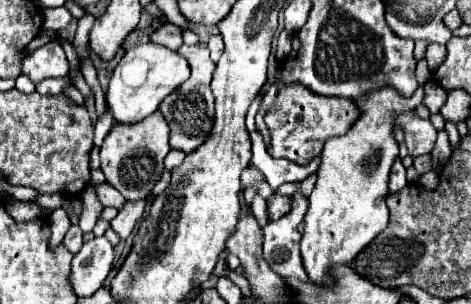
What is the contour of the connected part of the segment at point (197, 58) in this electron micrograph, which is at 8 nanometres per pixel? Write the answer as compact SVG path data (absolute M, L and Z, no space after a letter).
M195 44L195 46L181 46L177 50L179 54L183 54L183 58L187 58L189 68L191 68L191 76L189 80L185 80L179 90L173 90L163 104L159 106L159 110L163 112L169 128L171 128L171 138L169 144L171 148L183 150L183 152L193 152L197 146L203 144L203 140L209 136L211 128L213 128L213 116L215 116L215 104L213 104L213 94L209 88L215 64L209 58L209 48L205 44Z

